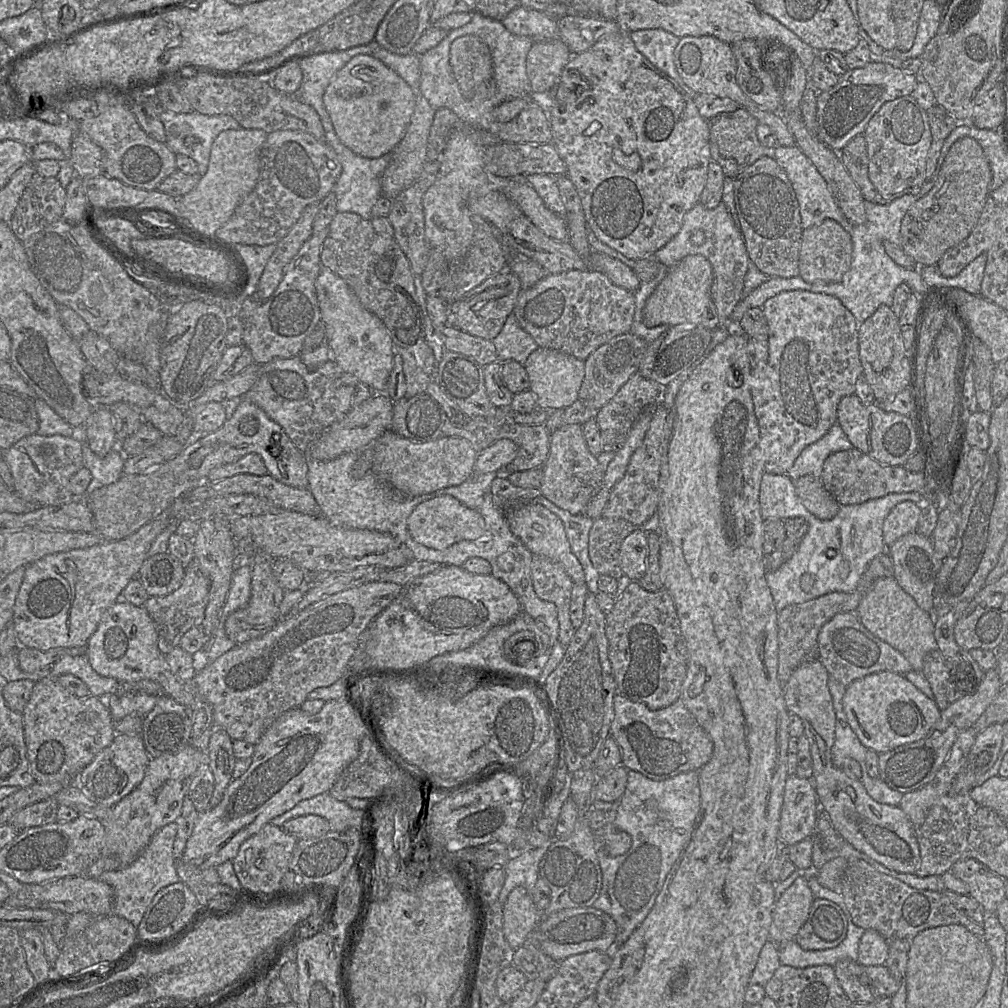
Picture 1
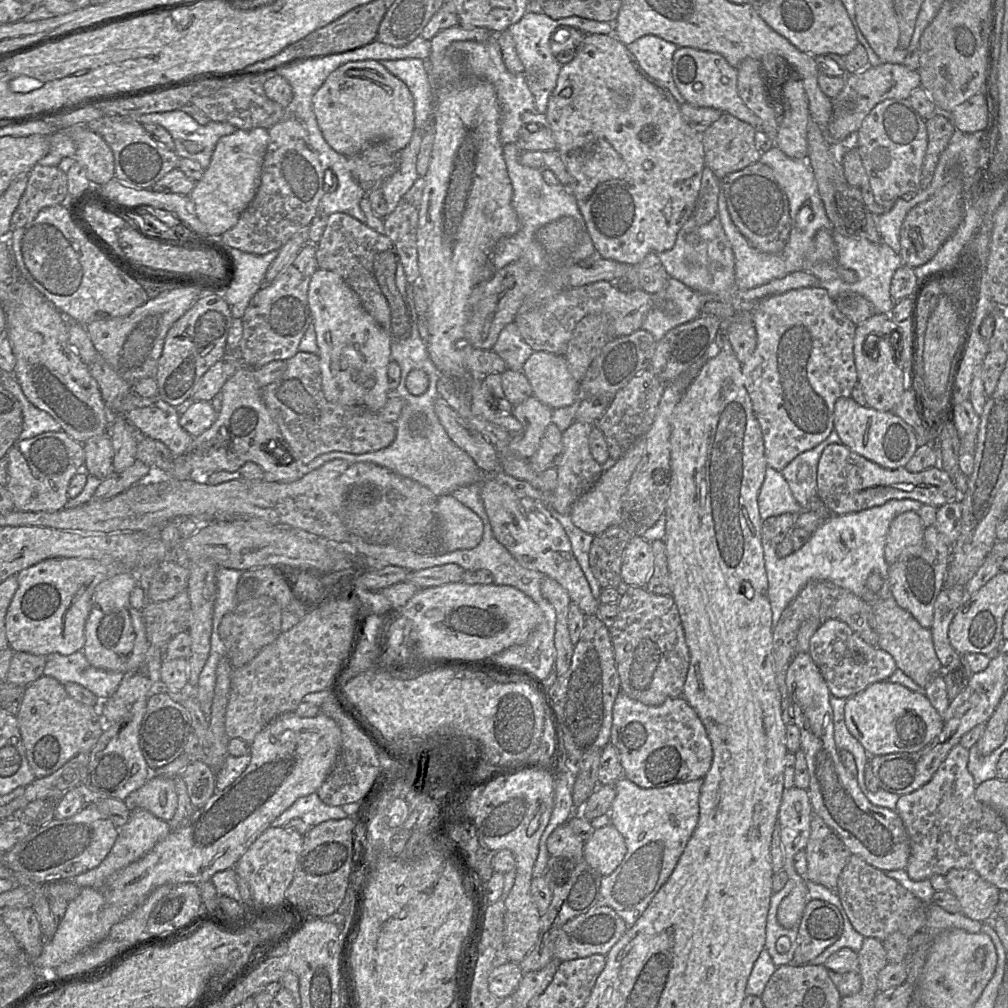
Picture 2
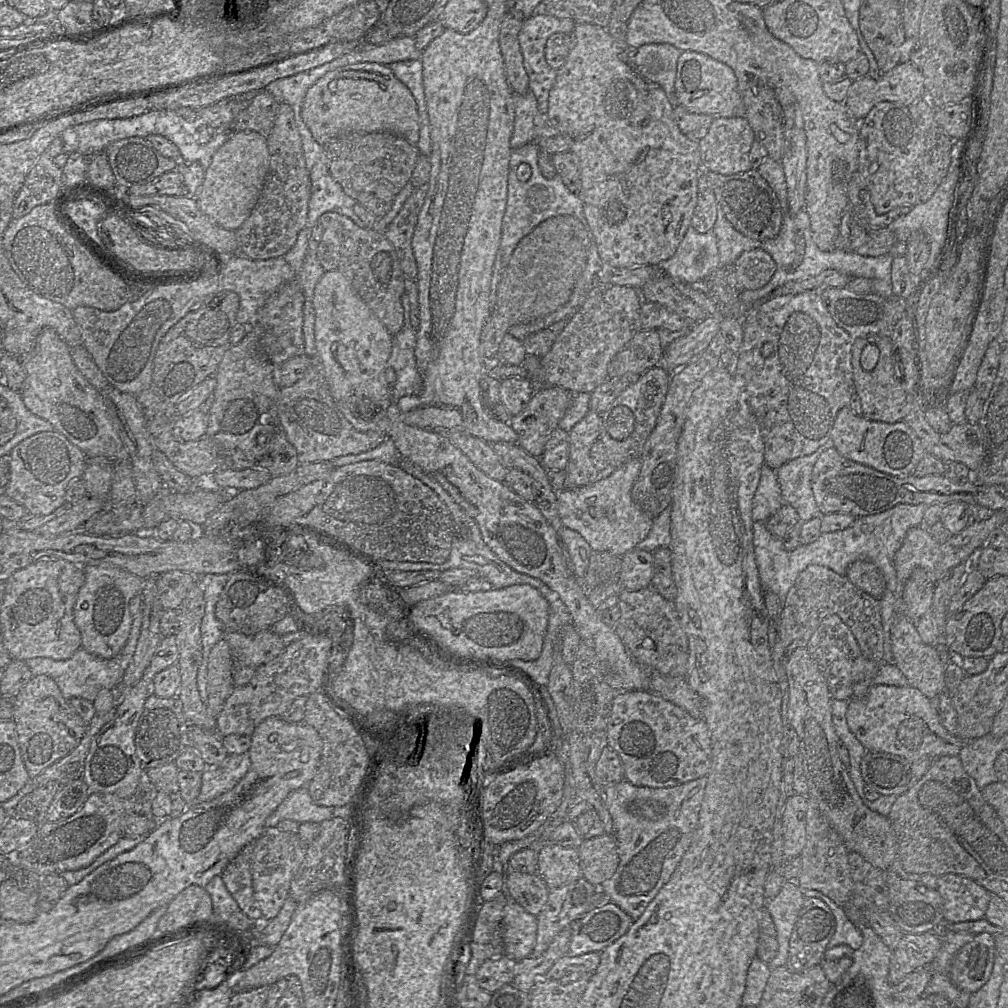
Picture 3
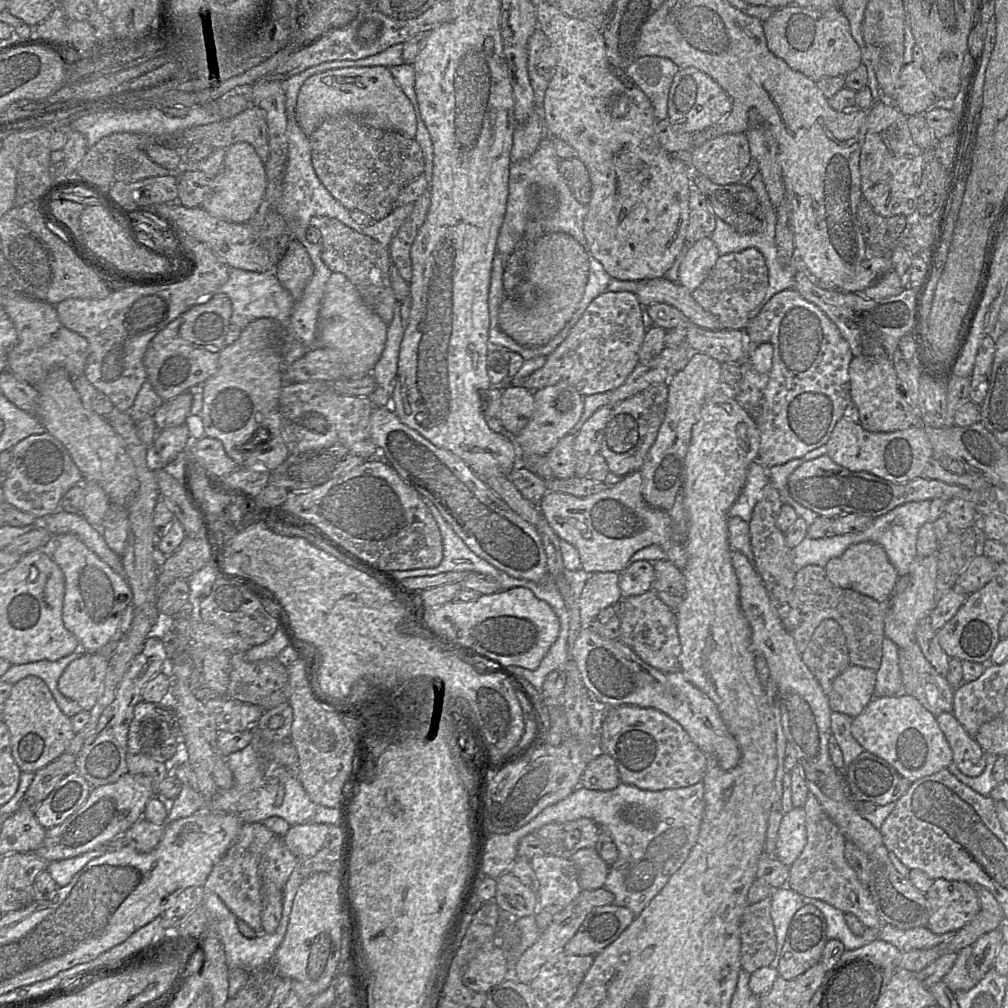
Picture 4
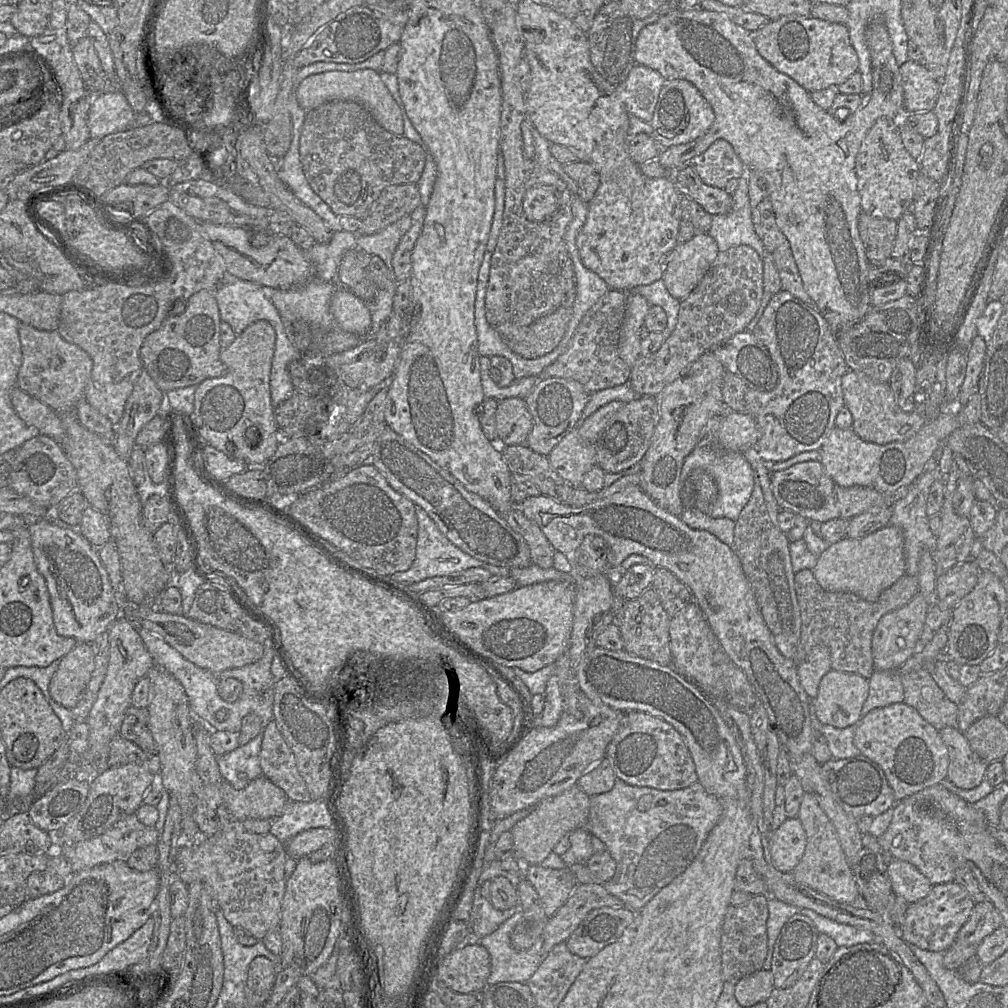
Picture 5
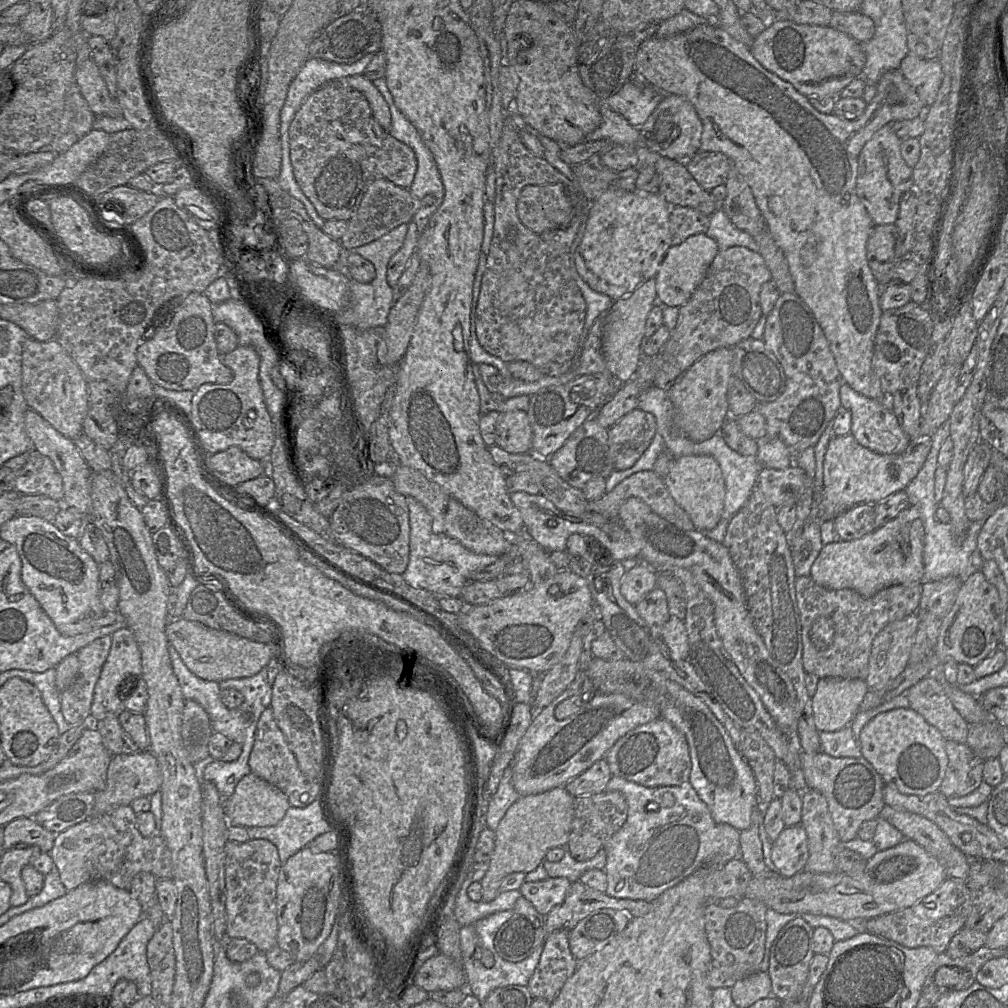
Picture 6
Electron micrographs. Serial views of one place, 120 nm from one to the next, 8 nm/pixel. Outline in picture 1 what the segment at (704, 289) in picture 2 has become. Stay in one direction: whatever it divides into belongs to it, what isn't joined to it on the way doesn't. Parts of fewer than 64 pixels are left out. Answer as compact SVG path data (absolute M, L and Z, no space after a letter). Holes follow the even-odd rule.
M721 202L713 209L707 209L701 203L697 203L685 214L679 232L665 246L657 250L654 256L660 264L669 269L684 257L695 254L704 256L712 265L713 283L710 293L720 325L731 322L731 314L742 299L744 277L750 264L750 258L738 224L724 203ZM694 231L703 232L704 241L701 245L691 243L690 237Z

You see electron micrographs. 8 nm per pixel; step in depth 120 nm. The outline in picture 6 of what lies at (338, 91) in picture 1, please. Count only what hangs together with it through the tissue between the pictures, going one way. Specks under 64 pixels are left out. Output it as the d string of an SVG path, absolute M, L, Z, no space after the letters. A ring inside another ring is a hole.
M363 75L345 77L345 82L348 86L358 90L365 96L372 110L373 117L383 130L389 132L391 128L390 109L373 82L366 79Z

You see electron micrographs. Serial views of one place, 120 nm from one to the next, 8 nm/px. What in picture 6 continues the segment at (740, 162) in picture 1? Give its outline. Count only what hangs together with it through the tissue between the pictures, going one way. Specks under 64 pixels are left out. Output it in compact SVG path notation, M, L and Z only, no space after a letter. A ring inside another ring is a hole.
M699 151L685 163L696 182L706 191L725 185L731 160L721 152Z

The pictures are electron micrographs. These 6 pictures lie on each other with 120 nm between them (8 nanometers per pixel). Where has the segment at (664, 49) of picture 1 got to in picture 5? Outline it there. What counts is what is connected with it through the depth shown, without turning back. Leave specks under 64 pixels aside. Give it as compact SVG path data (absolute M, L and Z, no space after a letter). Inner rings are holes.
M635 64L627 79L615 90L615 95L630 115L650 124L665 81L656 70Z

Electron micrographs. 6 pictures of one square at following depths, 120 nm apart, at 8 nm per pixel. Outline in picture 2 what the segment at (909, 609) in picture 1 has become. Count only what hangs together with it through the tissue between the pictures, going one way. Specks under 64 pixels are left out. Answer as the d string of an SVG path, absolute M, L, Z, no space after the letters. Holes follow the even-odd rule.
M892 596L873 603L872 613L874 630L878 634L877 647L893 657L898 669L923 688L933 676L942 673L943 667L934 649L931 629L922 627L911 613L897 604Z

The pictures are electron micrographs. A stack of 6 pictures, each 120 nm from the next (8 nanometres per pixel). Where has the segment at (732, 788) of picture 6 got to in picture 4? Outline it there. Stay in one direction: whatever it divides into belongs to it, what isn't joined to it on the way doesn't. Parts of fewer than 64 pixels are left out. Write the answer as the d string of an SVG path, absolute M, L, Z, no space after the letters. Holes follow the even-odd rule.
M581 628L571 657L591 697L609 708L634 705L656 709L675 720L707 756L716 758L723 770L735 768L741 751L725 726L714 702L689 683L682 673L663 673L645 663L618 639L608 640L591 628Z

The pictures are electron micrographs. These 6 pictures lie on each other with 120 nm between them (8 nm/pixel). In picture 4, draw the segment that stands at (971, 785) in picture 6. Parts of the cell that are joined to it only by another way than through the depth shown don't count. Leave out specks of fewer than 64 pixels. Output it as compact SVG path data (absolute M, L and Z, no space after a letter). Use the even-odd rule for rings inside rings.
M952 713L936 717L953 752L953 763L966 776L977 777L986 767L986 753Z

